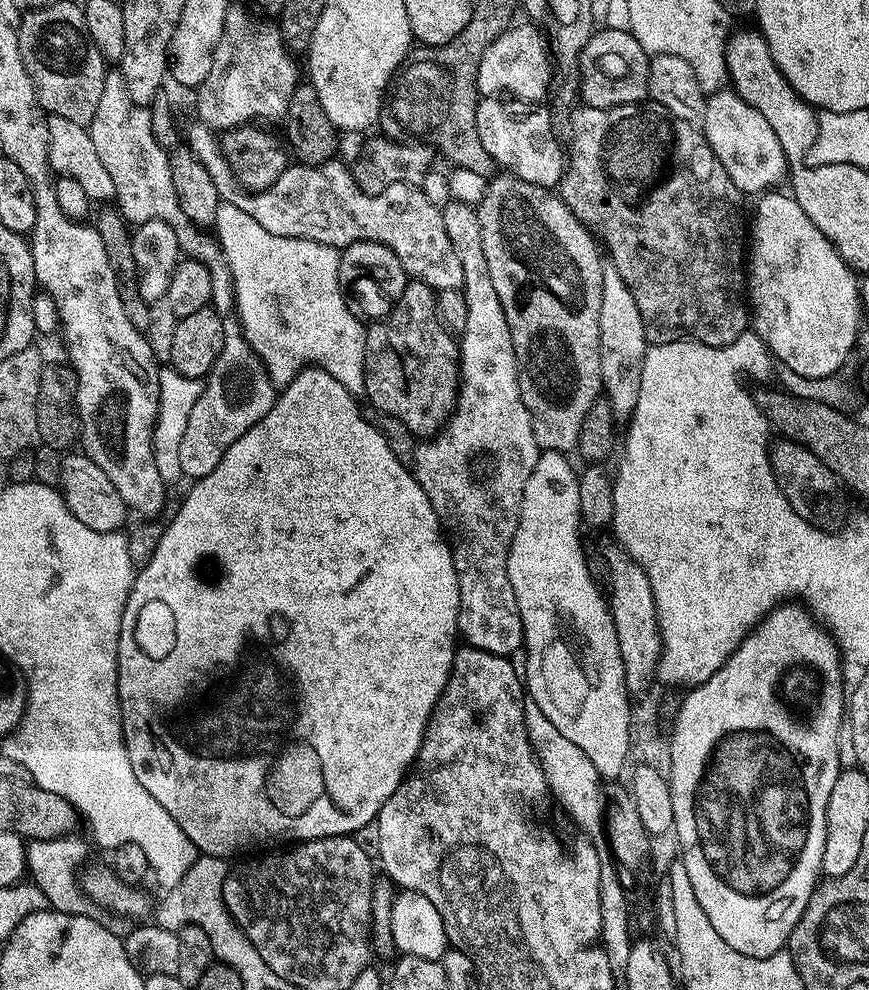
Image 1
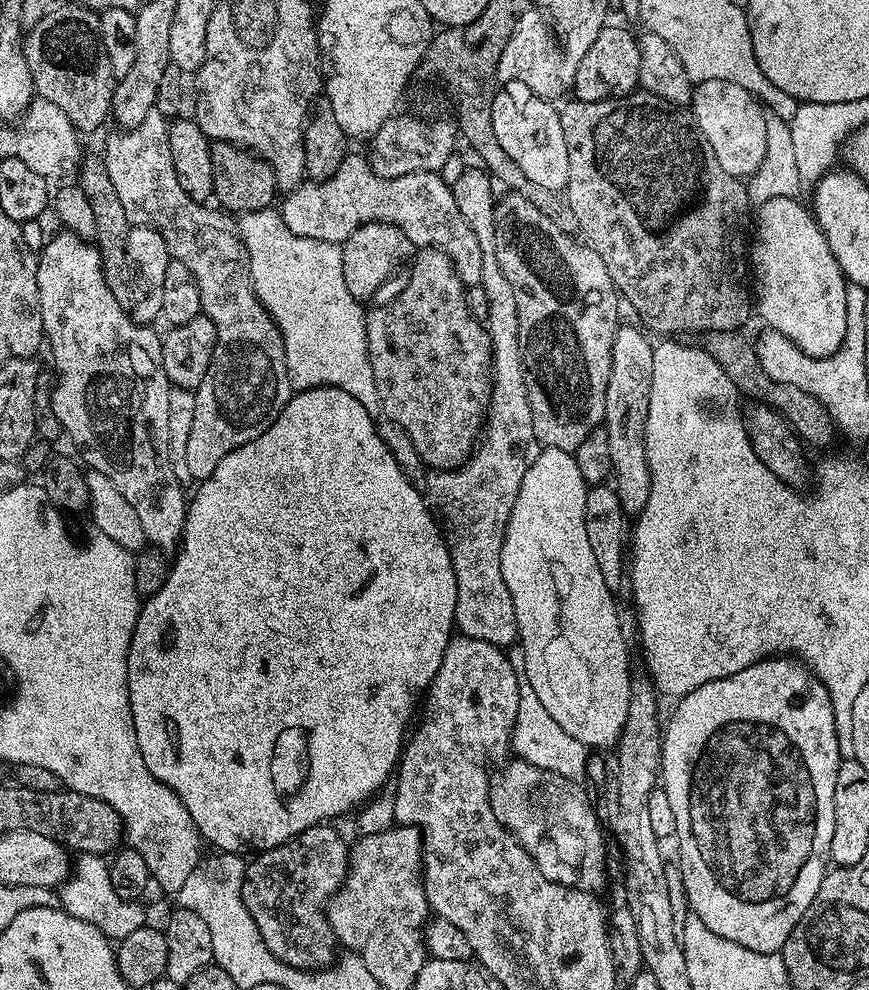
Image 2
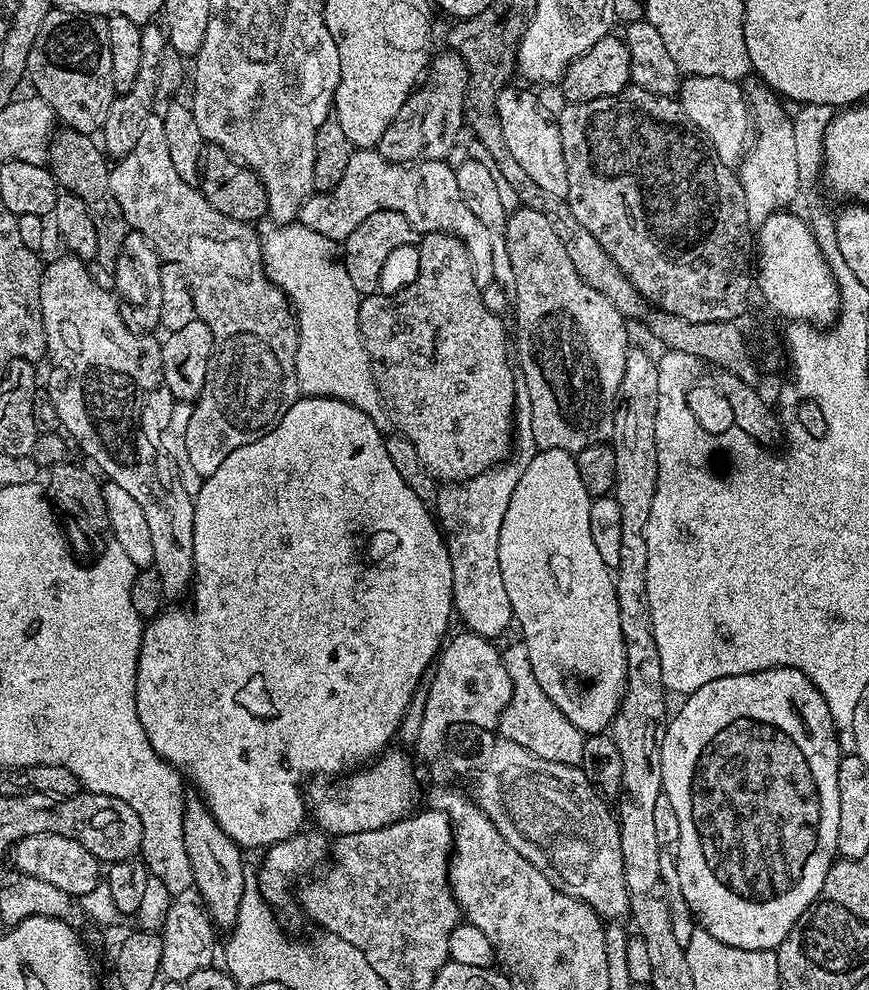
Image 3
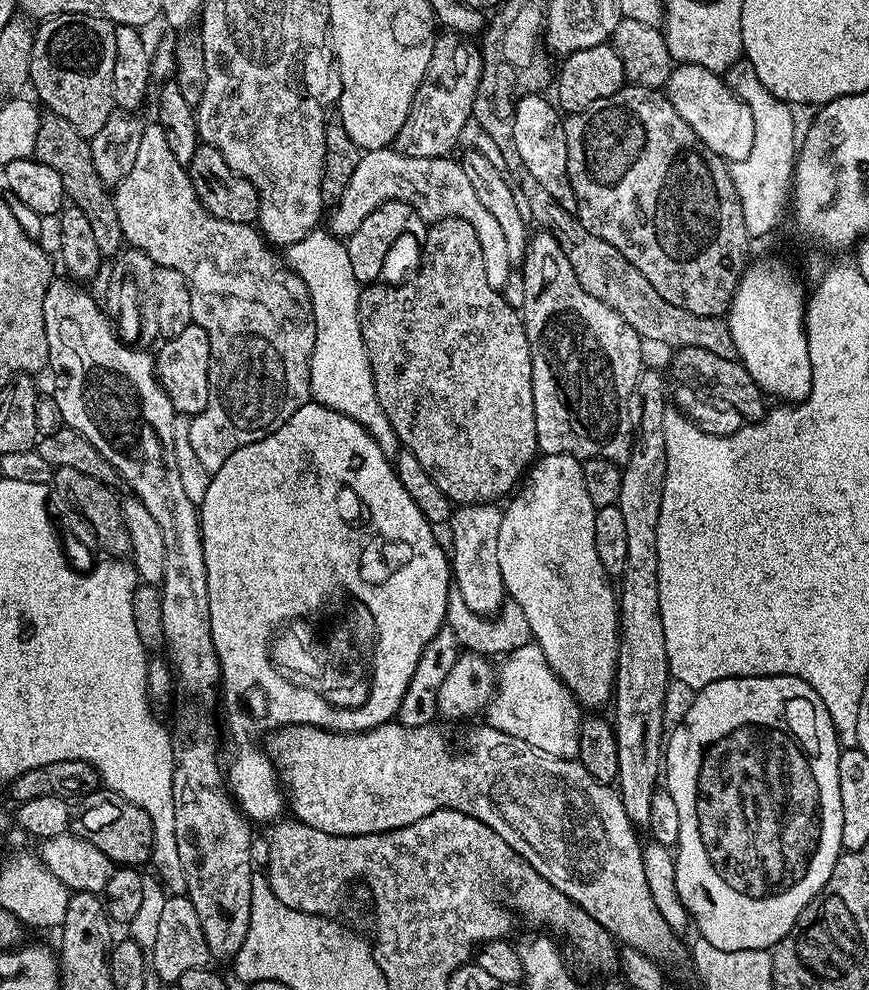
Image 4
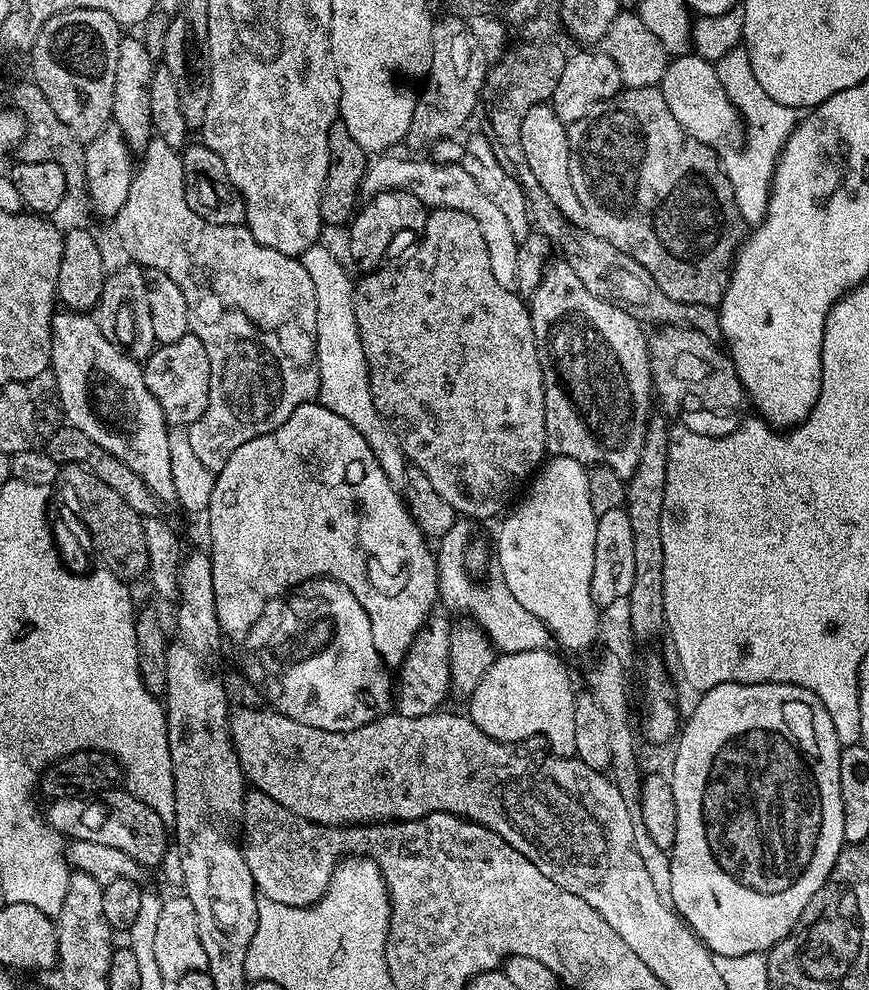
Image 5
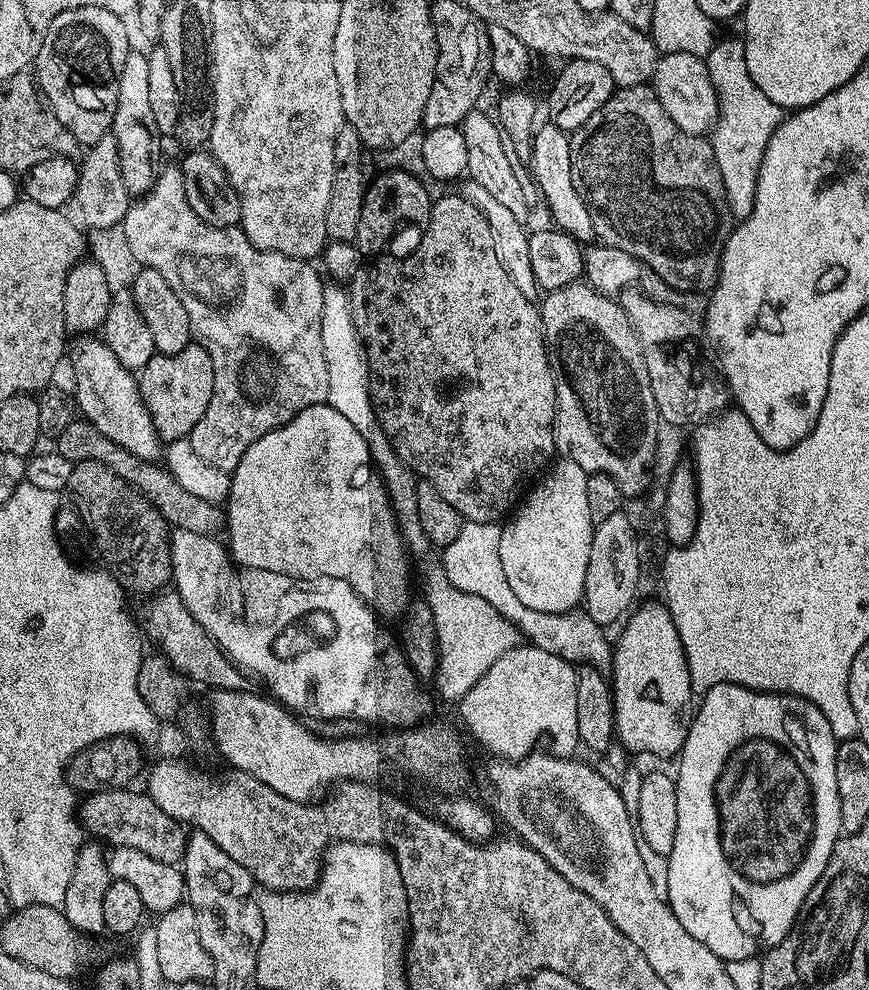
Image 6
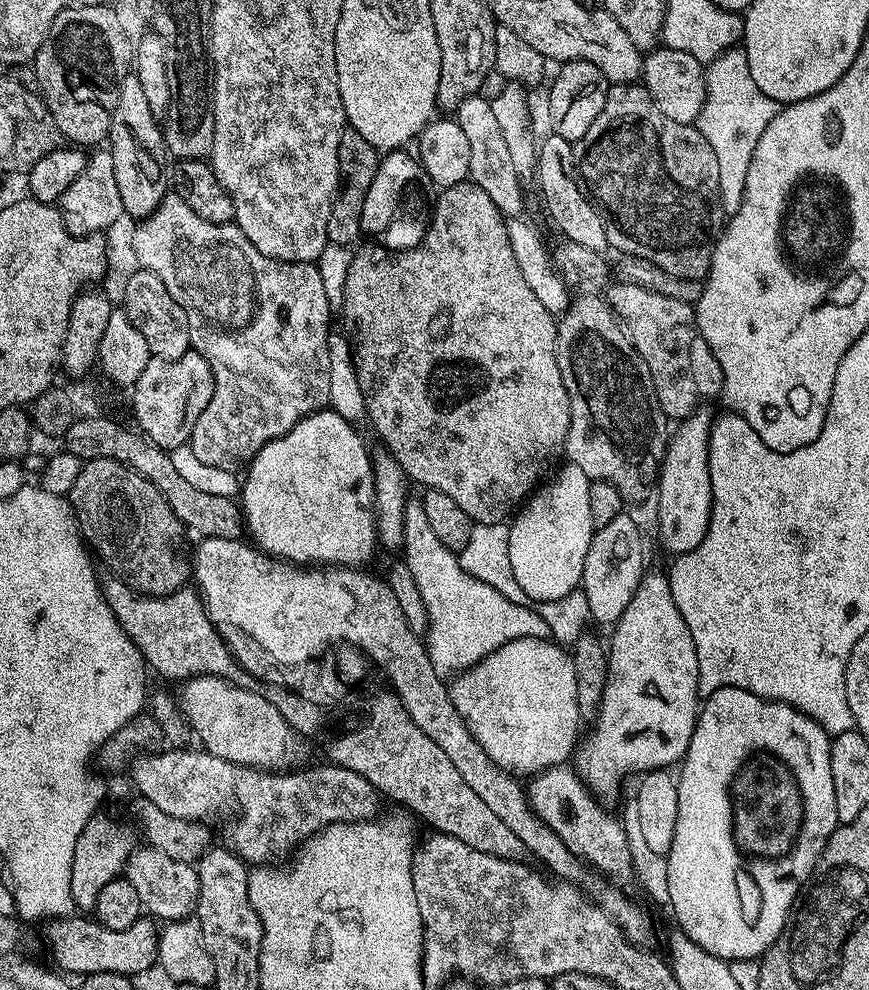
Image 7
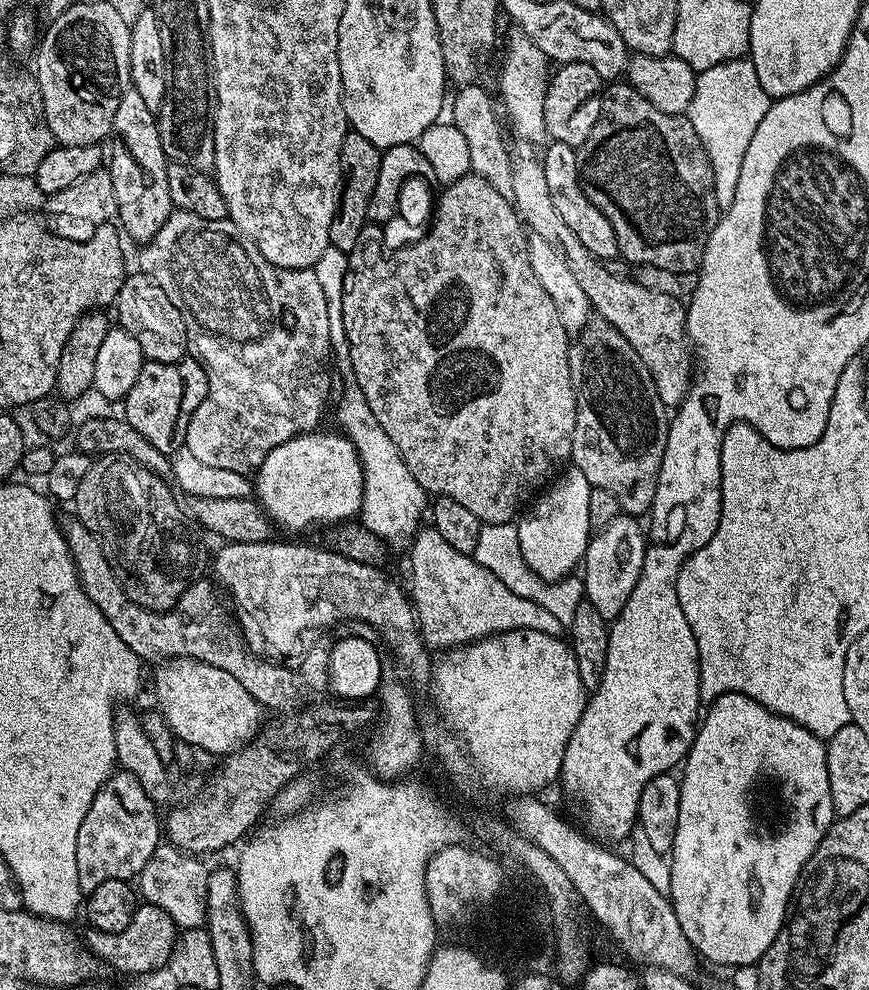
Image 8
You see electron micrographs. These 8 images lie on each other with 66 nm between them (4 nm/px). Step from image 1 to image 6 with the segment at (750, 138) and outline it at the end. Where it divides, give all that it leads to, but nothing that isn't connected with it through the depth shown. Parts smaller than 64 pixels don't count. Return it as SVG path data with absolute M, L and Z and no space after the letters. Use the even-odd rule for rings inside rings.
M663 54L657 59L656 69L650 81L650 87L662 102L662 110L686 130L686 134L704 136L711 133L720 112L716 88L708 77L708 65L694 54Z

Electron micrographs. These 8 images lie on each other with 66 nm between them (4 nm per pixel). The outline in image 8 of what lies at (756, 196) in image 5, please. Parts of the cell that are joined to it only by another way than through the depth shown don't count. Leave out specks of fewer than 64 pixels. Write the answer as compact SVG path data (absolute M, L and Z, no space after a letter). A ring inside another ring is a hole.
M751 59L718 62L718 66L710 66L697 75L694 98L690 98L686 115L710 158L714 170L714 198L718 198L722 210L729 208L734 194L738 194L742 158L746 158L750 138L754 138L754 130L758 130L758 122L766 118L766 110L770 110L772 102L773 97L768 96L758 82L758 70L754 70Z

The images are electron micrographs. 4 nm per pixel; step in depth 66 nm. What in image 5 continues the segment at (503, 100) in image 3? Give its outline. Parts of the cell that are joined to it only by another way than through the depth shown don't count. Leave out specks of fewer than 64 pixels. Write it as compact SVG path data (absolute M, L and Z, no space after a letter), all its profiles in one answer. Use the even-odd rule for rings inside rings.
M551 103L534 104L526 107L526 118L522 120L522 134L520 145L526 163L534 178L546 190L550 202L558 206L562 218L566 218L571 224L583 225L582 201L578 199L578 193L574 191L574 182L570 182L570 146L568 145L568 130L560 121L558 114L554 114Z

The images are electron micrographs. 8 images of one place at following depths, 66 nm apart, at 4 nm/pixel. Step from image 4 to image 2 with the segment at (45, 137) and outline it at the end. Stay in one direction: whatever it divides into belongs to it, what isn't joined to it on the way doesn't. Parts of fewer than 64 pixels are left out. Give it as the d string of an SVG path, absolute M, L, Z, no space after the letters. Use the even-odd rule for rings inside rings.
M85 155L81 159L78 183L86 198L90 198L90 206L94 206L94 219L98 225L94 243L102 258L106 286L110 286L110 294L118 298L118 306L126 310L131 309L132 286L126 266L126 238L130 225L126 218L126 210L122 210L122 202L118 202L118 194L114 194L114 182L110 182L110 174L106 174L106 166L99 155Z

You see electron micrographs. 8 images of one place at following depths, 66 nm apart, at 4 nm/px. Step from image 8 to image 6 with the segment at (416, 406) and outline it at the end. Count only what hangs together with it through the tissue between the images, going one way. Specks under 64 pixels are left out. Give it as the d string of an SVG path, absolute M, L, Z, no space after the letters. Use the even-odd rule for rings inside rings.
M464 195L433 199L430 218L422 229L418 248L408 257L396 259L388 254L383 258L369 259L361 263L346 284L356 336L364 349L364 359L368 361L370 402L382 430L386 430L386 438L390 438L398 458L406 462L411 472L416 473L420 480L430 482L430 486L434 486L440 497L450 502L450 506L454 506L454 510L458 510L458 514L465 521L494 524L503 521L513 511L514 505L529 487L528 479L540 467L543 469L557 455L555 452L558 452L552 429L556 418L556 383L552 363L548 360L548 347L544 345L540 309L535 303L532 305L533 301L524 296L522 290L514 286L514 282L510 282L506 270L500 265L498 254L493 249L494 238L482 210L478 210L478 206L474 206Z

